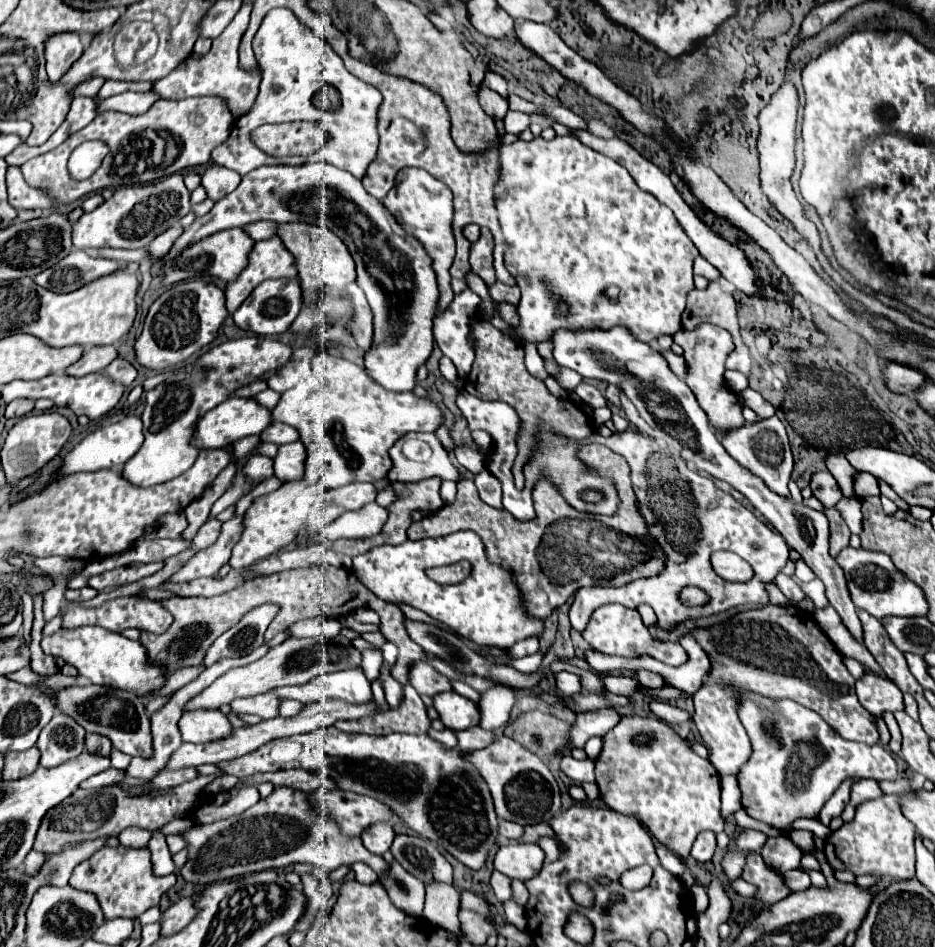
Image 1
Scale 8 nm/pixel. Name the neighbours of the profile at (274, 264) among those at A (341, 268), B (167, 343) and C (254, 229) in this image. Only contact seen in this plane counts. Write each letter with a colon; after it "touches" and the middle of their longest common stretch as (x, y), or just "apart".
A: touches (289, 253)
B: touches (225, 304)
C: touches (265, 239)

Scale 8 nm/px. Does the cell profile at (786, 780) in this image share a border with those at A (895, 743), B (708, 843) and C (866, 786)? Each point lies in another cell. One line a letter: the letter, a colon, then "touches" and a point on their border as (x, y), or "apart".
A: touches (891, 752)
B: apart
C: touches (868, 778)

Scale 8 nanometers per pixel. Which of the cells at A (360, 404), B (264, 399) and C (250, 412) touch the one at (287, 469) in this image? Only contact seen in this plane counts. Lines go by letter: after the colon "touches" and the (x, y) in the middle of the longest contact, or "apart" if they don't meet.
A: touches (303, 463)
B: apart
C: apart

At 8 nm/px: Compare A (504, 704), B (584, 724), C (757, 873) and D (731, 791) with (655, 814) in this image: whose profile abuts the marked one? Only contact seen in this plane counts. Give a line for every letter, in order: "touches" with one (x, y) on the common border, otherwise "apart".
A: apart
B: touches (612, 727)
C: apart
D: touches (720, 799)

